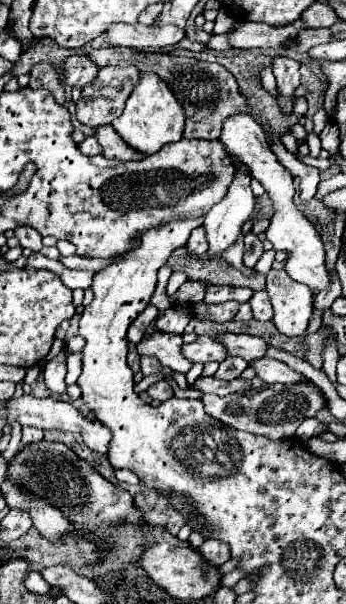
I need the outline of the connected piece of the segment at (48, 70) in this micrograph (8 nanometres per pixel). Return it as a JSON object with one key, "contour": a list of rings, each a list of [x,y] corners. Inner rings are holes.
{"contour":[[[37,63],[31,69],[31,81],[29,81],[31,89],[47,89],[49,93],[53,93],[57,103],[65,101],[65,91],[61,85],[61,75],[57,73],[53,63]]]}

